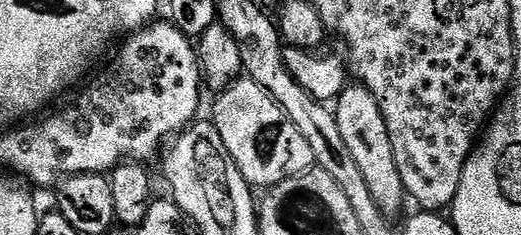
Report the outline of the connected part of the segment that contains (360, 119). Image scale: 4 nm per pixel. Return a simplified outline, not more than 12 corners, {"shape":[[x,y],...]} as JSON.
{"shape":[[367,87],[335,99],[339,135],[379,211],[393,219],[407,194],[391,131]]}

